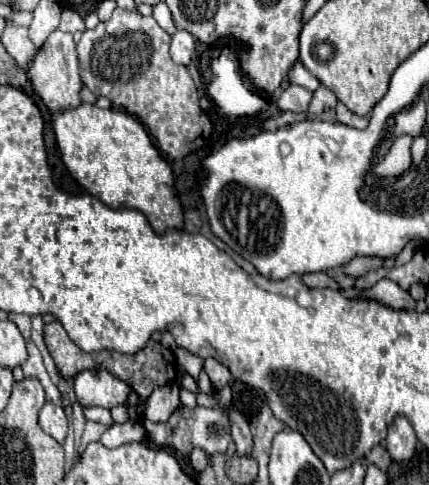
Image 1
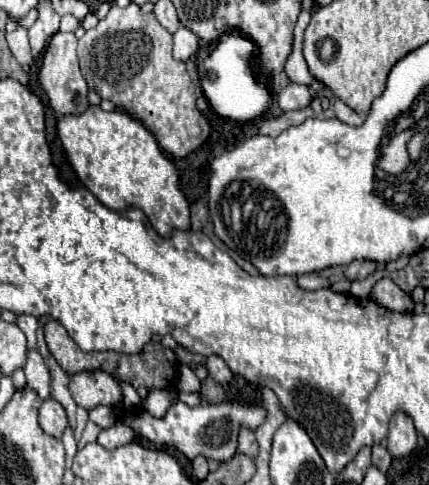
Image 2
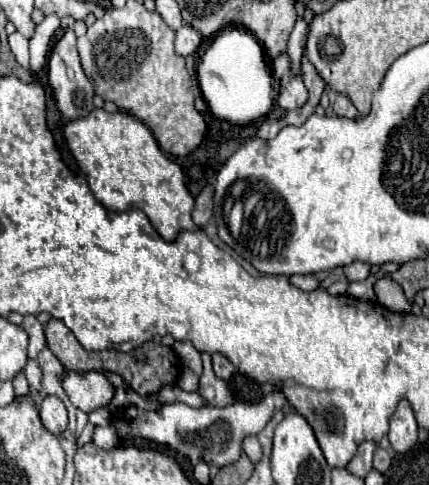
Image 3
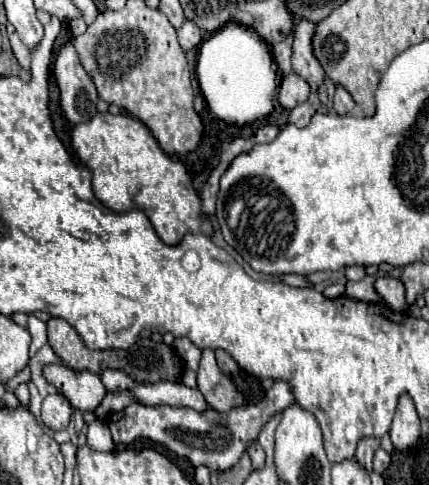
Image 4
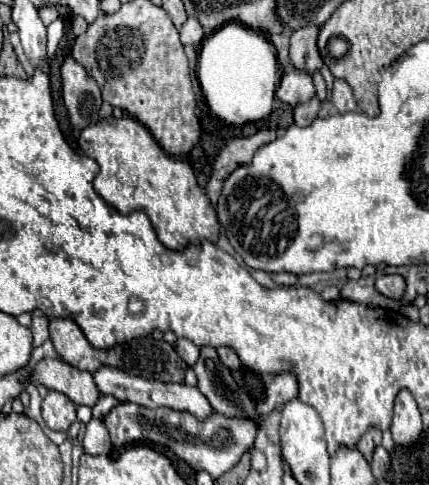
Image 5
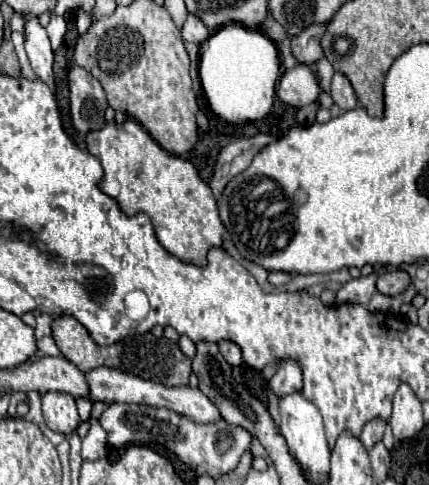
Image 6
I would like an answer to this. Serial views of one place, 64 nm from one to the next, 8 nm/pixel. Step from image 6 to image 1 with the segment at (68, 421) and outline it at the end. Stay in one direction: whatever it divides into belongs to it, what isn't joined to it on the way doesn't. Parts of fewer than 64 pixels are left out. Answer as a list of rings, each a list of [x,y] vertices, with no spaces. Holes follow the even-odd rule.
[[[46,402],[40,410],[40,420],[38,420],[40,428],[50,434],[54,440],[58,440],[60,444],[64,442],[66,438],[66,432],[68,432],[68,420],[66,420],[66,414],[62,410],[62,406],[58,404],[52,404],[52,402]]]

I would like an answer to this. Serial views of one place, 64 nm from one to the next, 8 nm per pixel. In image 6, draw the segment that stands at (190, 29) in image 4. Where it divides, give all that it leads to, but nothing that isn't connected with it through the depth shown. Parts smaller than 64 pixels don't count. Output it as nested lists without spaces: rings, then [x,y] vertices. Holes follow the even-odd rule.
[[[190,14],[188,20],[186,20],[186,24],[184,24],[184,28],[182,28],[182,38],[184,38],[184,42],[196,42],[196,44],[200,44],[200,42],[204,42],[208,36],[210,36],[210,30],[206,28],[206,24],[204,24],[198,16]]]

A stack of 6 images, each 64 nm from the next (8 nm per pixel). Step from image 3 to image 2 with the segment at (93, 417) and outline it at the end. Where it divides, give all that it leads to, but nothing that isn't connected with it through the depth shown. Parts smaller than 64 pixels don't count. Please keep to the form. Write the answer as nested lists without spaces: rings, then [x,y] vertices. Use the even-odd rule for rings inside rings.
[[[98,406],[98,408],[94,408],[94,410],[90,412],[90,420],[92,420],[94,424],[98,424],[100,428],[110,428],[110,426],[116,422],[116,418],[114,418],[114,414],[112,414],[112,408],[108,408],[108,406]]]

